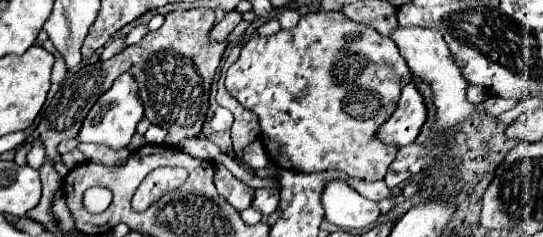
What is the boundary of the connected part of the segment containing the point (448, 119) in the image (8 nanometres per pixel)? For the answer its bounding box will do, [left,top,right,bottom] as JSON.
[392,27,516,151]

